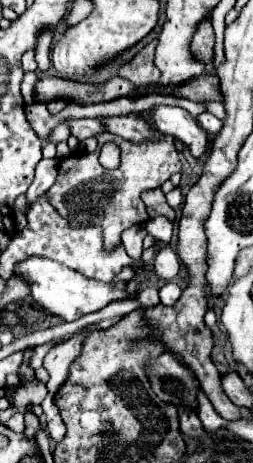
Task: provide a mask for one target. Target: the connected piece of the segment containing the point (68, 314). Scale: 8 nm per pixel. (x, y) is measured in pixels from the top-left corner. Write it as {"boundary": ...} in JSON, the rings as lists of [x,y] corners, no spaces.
{"boundary":[[[32,258],[32,260],[26,260],[26,264],[18,264],[16,274],[24,276],[24,280],[30,282],[30,296],[34,302],[40,302],[40,306],[44,306],[46,310],[50,310],[52,314],[56,314],[68,322],[80,318],[84,314],[98,312],[104,306],[108,306],[110,302],[120,302],[120,300],[130,298],[126,288],[116,288],[112,284],[104,284],[100,280],[86,278],[76,270],[70,270],[62,264],[56,264],[56,262],[44,260],[44,258]]]}

